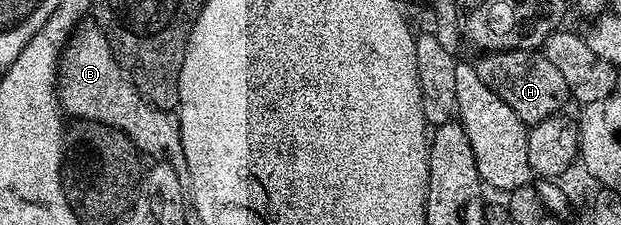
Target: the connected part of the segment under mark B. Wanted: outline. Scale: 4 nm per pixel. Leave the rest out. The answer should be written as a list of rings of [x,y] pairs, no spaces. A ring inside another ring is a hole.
[[[85,20],[80,23],[79,29],[69,40],[69,45],[61,53],[59,63],[59,77],[57,79],[57,92],[59,101],[66,115],[74,114],[72,117],[86,122],[102,122],[105,126],[114,126],[121,130],[137,147],[142,155],[145,154],[170,154],[177,160],[181,158],[181,124],[170,111],[159,110],[150,106],[141,97],[136,88],[129,83],[125,73],[119,68],[115,56],[111,52],[111,44],[107,36],[101,31],[96,21]]]

